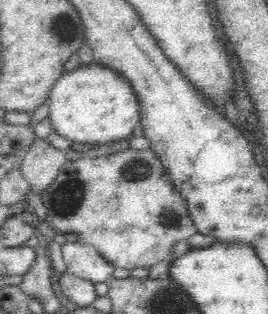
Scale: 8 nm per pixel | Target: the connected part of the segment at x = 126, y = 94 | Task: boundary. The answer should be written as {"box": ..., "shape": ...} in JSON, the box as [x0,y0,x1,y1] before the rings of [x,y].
{"box":[49,60,140,143],"shape":[[[93,60],[65,71],[49,91],[49,118],[54,129],[73,143],[105,143],[129,139],[138,132],[140,100],[128,76]]]}

